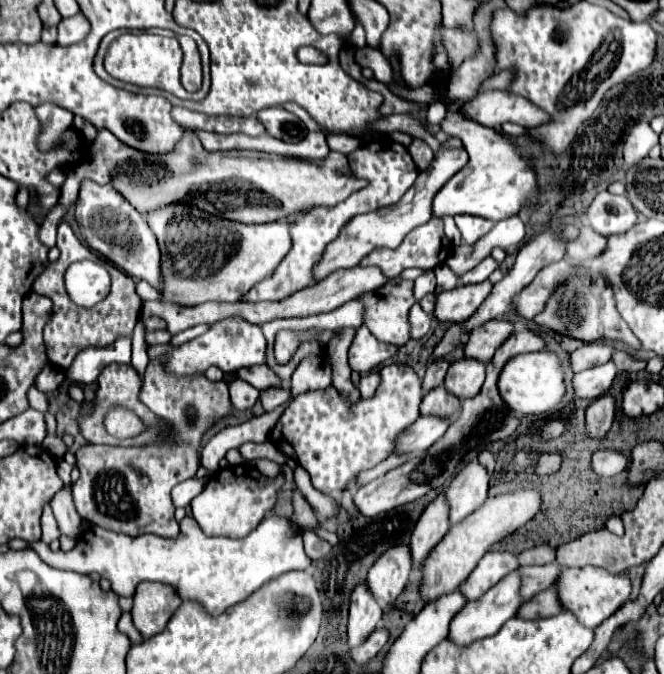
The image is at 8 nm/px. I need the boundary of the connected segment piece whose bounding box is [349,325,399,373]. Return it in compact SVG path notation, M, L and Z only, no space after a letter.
M362 325L349 349L349 365L355 371L369 373L369 371L375 371L379 367L379 363L385 363L387 359L391 359L397 353L399 353L397 345L389 345L389 343L375 339L373 333Z

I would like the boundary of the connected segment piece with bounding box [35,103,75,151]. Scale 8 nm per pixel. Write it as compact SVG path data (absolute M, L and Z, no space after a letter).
M43 103L35 107L35 111L45 125L45 131L41 133L41 151L45 151L49 149L49 137L57 137L57 133L63 133L67 127L71 127L75 115L55 103Z

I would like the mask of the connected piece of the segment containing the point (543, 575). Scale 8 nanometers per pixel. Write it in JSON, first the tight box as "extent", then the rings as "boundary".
{"extent":[519,561,561,599],"boundary":[[[559,561],[541,565],[541,567],[519,567],[521,575],[523,575],[523,585],[521,585],[521,597],[531,599],[533,595],[549,589],[551,585],[557,583],[559,575],[561,575],[561,565],[557,565]]]}

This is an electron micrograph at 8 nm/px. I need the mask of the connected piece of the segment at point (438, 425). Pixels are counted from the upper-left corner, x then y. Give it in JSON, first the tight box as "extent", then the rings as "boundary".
{"extent":[397,415,451,453],"boundary":[[[421,415],[409,429],[405,429],[405,433],[401,433],[401,445],[397,445],[397,453],[423,453],[445,435],[451,421],[451,417]]]}

